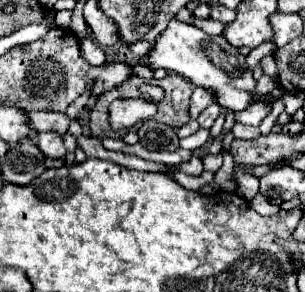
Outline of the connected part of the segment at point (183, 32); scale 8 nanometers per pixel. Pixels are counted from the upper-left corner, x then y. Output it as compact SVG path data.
M175 18L169 22L167 30L159 34L157 44L143 60L153 70L165 68L169 72L187 78L195 86L211 90L215 94L215 102L221 108L241 112L253 102L271 104L269 96L259 96L259 98L255 96L257 80L253 78L253 70L247 66L245 56L237 48L233 48L227 40L223 40L223 36L209 36L191 24L177 22Z

